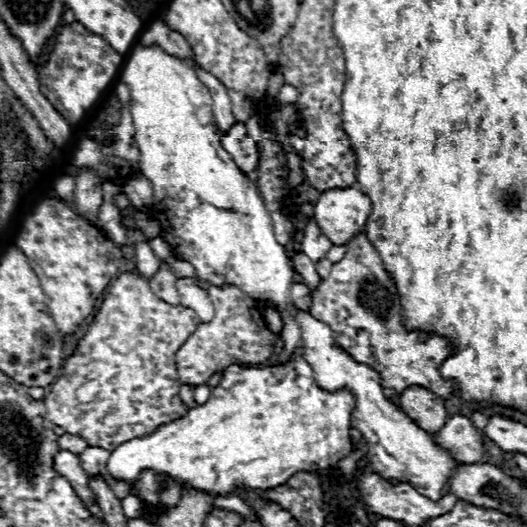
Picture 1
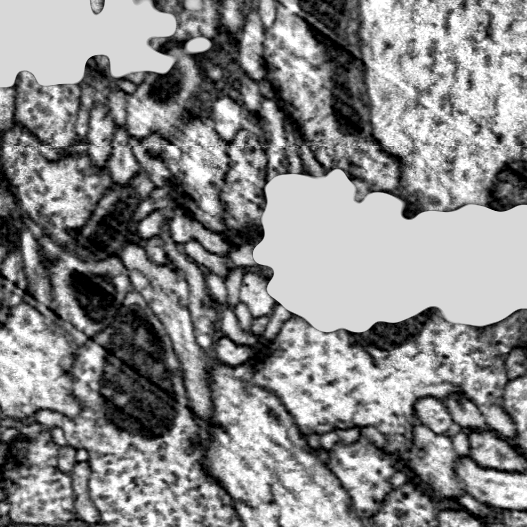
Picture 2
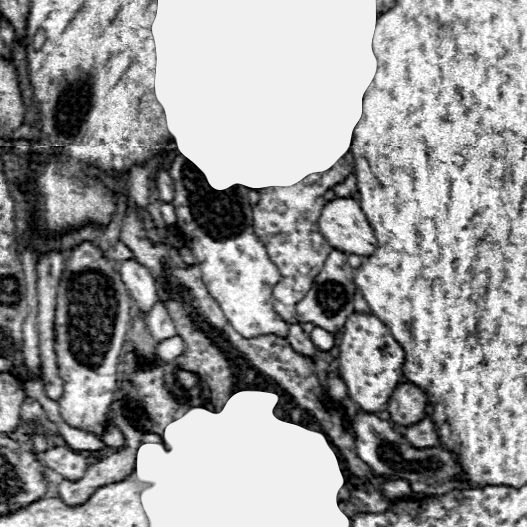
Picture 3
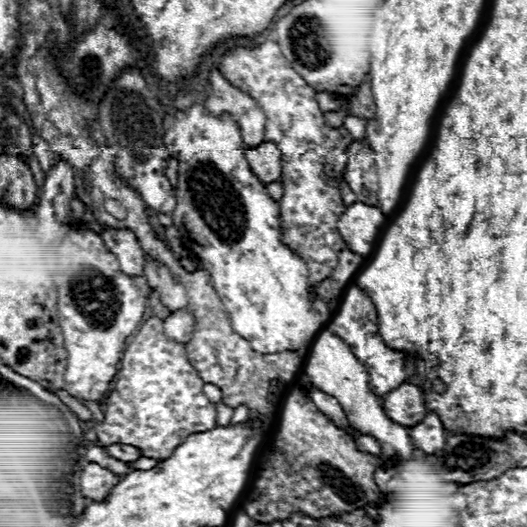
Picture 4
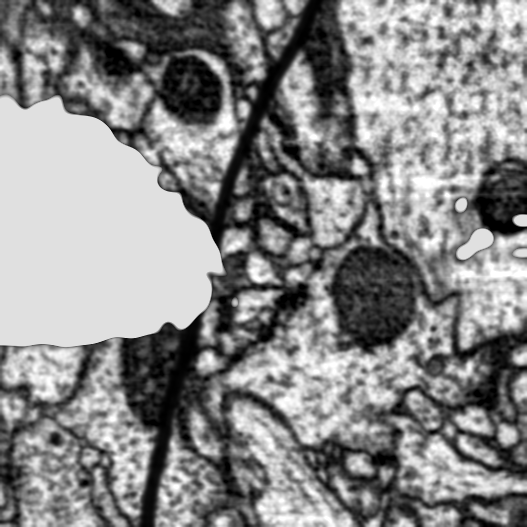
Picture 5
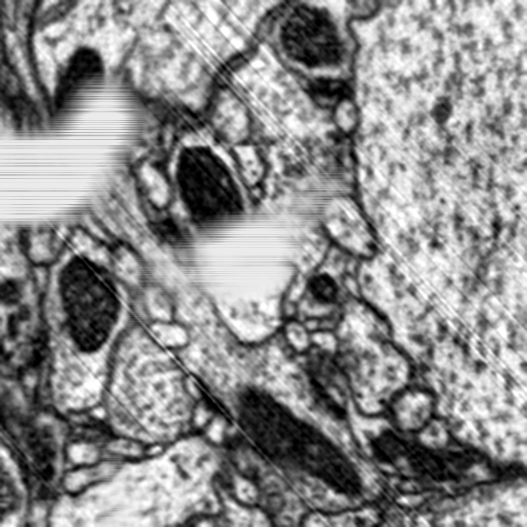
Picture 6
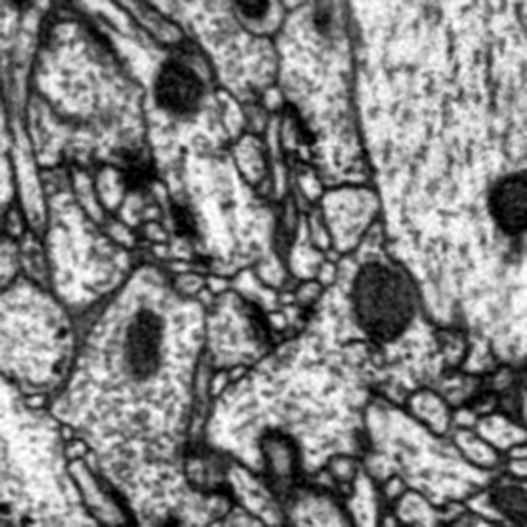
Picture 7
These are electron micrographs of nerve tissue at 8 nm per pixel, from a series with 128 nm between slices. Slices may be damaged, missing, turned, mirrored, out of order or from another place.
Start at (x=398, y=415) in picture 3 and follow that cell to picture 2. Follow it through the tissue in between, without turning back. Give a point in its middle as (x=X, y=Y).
(x=431, y=413)

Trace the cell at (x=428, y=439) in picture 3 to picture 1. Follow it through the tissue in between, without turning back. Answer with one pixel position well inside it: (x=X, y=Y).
(x=467, y=445)

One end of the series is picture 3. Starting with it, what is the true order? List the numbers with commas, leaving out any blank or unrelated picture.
3, 6, 4, 1, 7, 5, 2

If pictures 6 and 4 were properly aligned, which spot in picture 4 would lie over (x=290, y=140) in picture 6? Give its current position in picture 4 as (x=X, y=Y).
(x=306, y=147)

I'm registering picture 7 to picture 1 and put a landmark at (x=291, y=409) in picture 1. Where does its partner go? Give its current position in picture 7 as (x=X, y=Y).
(x=298, y=414)

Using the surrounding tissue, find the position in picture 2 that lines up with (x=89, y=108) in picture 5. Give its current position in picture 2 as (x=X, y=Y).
(x=79, y=105)

